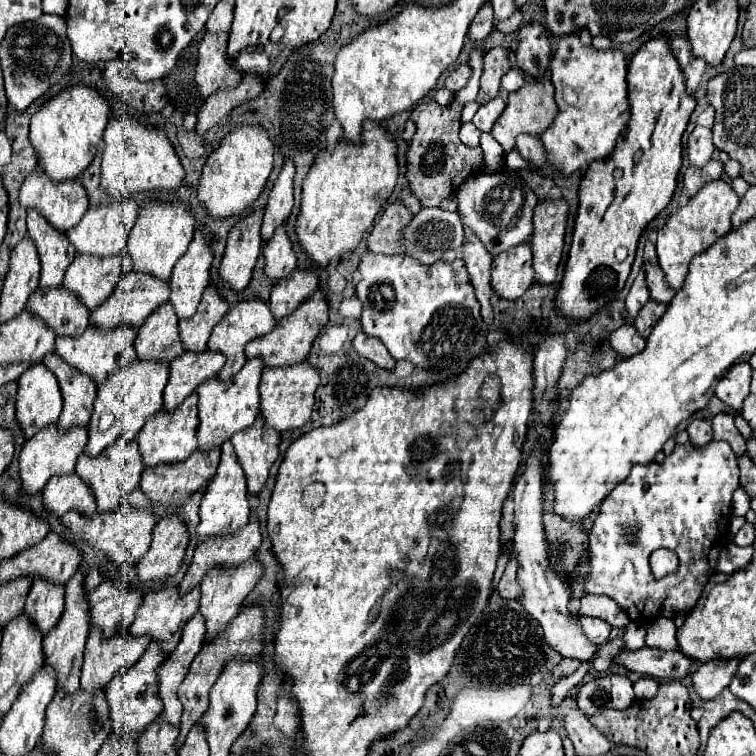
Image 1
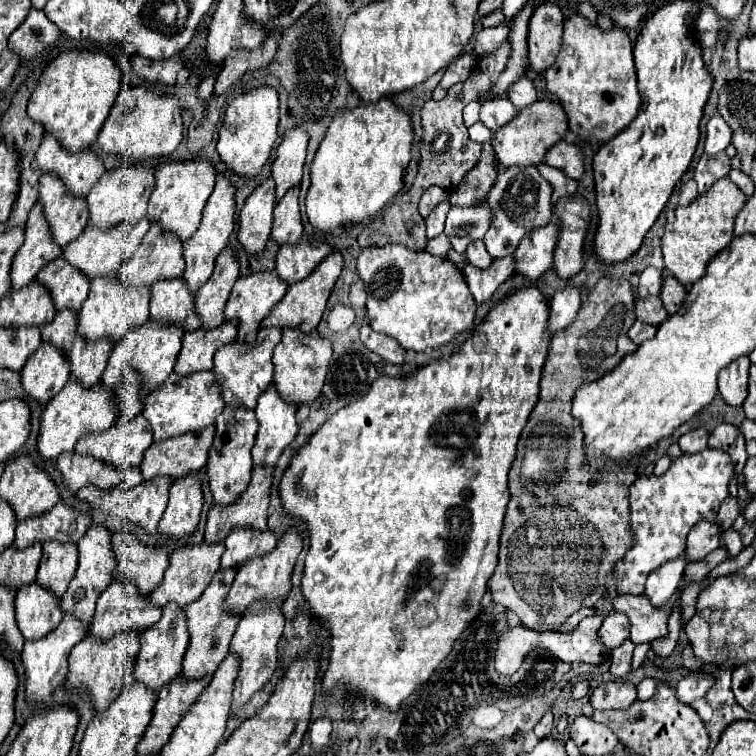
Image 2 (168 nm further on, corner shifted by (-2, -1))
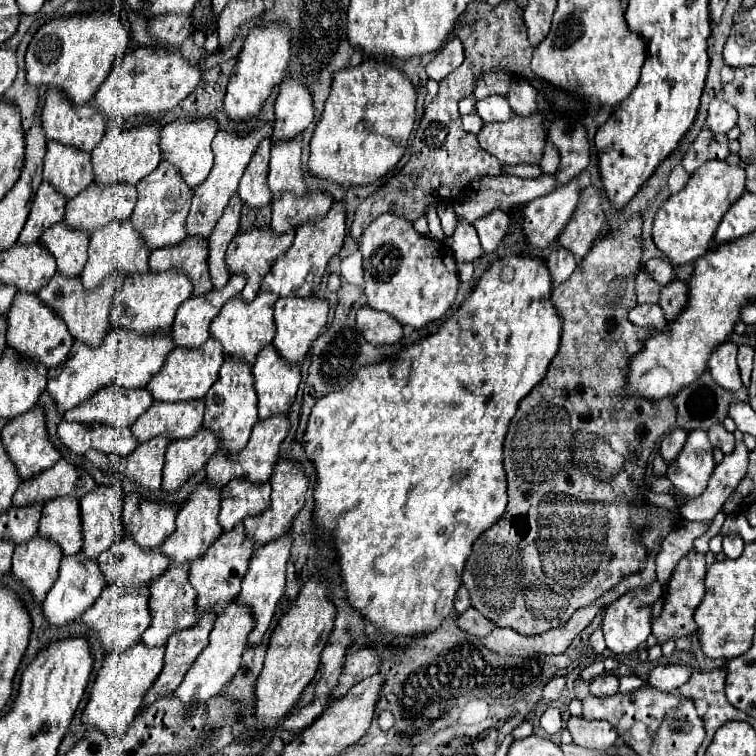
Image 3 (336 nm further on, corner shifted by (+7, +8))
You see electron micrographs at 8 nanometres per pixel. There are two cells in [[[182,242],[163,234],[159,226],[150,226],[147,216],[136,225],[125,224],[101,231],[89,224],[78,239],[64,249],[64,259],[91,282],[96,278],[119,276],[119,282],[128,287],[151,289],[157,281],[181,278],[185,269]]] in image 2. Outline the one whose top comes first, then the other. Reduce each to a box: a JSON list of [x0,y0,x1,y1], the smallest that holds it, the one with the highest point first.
[[64,216,150,282],[119,226,185,289]]

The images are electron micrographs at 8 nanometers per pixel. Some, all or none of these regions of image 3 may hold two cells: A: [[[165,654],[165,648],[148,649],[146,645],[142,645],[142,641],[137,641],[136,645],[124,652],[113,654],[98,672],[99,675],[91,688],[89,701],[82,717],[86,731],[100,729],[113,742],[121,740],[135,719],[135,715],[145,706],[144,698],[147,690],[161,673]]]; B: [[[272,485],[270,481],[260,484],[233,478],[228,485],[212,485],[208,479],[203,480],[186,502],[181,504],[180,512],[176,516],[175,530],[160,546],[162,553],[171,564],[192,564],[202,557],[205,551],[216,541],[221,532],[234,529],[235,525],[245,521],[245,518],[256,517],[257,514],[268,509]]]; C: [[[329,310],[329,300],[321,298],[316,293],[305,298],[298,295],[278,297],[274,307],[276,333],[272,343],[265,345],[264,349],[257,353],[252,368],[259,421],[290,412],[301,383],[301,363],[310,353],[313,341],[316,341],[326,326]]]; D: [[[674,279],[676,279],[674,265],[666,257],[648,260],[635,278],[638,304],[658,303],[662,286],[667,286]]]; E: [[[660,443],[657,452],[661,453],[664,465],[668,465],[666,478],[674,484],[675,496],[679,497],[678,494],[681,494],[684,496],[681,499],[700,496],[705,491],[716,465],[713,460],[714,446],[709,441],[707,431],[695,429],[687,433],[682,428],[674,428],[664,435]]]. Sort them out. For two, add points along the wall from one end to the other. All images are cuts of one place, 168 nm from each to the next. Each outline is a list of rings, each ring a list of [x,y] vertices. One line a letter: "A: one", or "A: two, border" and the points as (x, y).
A: one
B: two, border (222, 487), (220, 489), (220, 508), (217, 518), (218, 523), (224, 530)
C: two, border (272, 343), (273, 348), (287, 363), (300, 364)
D: two, border (643, 269), (653, 278), (661, 287)
E: two, border (688, 433), (683, 447), (668, 465)

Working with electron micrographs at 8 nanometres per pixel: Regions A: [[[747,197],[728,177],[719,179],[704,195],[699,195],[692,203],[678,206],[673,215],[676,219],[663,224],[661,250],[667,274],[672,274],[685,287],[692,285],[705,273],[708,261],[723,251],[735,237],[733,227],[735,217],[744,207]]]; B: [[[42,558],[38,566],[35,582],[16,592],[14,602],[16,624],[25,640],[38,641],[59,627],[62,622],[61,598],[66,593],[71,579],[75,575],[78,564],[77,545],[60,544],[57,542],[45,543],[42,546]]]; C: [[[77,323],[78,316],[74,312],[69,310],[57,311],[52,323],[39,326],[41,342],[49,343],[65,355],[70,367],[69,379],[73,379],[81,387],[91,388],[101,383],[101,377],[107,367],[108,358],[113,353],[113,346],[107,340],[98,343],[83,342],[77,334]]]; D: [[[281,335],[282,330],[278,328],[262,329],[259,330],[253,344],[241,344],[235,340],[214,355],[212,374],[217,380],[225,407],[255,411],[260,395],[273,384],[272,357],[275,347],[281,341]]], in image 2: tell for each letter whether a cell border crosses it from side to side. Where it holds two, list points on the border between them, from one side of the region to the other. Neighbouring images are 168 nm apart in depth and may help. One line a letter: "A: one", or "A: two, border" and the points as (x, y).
A: one
B: two, border (35, 582), (49, 590), (60, 600)
C: one
D: one

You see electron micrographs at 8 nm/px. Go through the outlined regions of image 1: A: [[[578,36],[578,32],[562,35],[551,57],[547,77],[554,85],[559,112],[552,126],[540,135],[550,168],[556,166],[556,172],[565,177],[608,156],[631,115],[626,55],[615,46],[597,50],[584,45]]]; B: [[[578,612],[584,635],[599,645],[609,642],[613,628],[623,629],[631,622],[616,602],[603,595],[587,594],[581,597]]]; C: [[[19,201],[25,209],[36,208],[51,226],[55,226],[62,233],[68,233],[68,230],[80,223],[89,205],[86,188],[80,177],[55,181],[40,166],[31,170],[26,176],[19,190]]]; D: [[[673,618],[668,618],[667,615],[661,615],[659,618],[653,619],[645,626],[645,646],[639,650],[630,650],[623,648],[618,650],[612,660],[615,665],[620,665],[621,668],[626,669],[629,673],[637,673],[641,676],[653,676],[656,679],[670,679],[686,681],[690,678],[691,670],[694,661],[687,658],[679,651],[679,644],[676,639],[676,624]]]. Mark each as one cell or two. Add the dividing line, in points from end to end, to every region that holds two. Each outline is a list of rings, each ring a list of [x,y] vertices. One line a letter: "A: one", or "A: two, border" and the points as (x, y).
A: one
B: two, border (579, 615), (589, 615), (605, 619), (613, 627)
C: one
D: two, border (645, 646), (664, 650), (678, 649)

